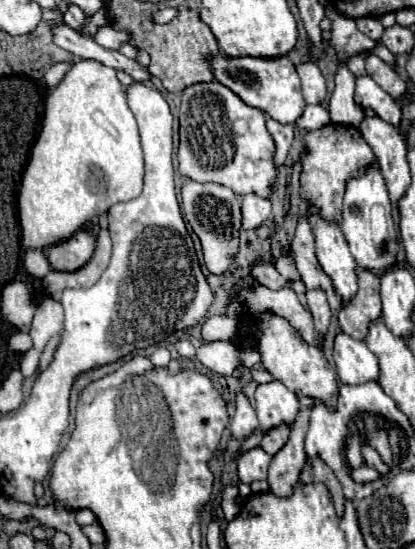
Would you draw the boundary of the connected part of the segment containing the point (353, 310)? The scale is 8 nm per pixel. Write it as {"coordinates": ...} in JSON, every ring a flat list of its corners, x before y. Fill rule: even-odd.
{"coordinates":[[357,268,357,286,357,294,339,312,339,324,345,334,363,340,369,324,381,316,379,276,367,268]]}

